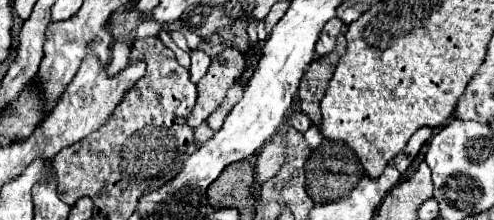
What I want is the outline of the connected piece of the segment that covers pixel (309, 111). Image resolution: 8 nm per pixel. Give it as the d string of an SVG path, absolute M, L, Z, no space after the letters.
M340 35L336 49L328 57L320 57L320 59L312 61L300 81L298 103L300 103L300 109L310 117L312 125L318 125L322 119L320 99L324 97L326 85L328 85L340 57L344 55L344 51L346 51L346 39L344 39L344 35Z

